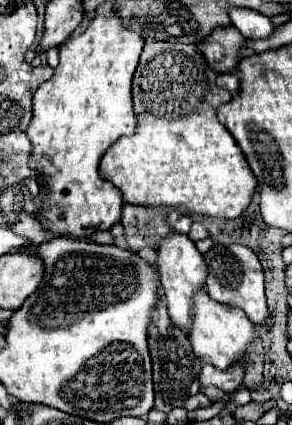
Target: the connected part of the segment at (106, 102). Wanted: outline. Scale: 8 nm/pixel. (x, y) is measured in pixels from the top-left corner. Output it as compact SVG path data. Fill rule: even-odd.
M95 16L81 36L67 40L59 48L59 66L55 68L53 78L43 82L35 92L33 118L27 128L27 136L33 146L29 166L41 176L41 182L45 184L49 196L45 200L47 206L35 206L29 191L25 190L25 211L39 220L43 230L59 236L85 238L93 230L109 230L121 220L123 194L119 188L99 176L99 160L105 150L121 136L131 136L135 132L137 122L131 104L131 80L139 64L143 44L145 40L141 38L141 34L125 30L123 22L117 16Z

